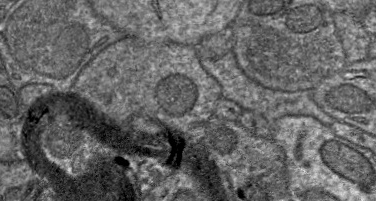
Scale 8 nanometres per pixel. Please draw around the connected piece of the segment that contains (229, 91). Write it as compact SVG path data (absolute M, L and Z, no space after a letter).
M232 50L218 59L200 58L200 62L202 67L219 82L222 98L234 101L243 110L251 110L261 114L267 120L271 129L276 120L287 115L312 116L328 127L336 121L315 103L313 89L295 92L273 90L250 79L239 67Z

